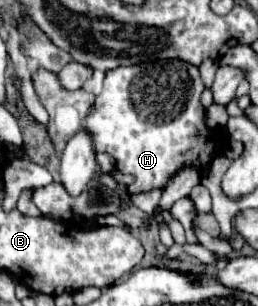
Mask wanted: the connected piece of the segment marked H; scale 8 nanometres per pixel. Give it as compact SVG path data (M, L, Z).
M178 59L116 67L106 71L104 89L96 97L96 103L92 105L84 121L84 131L92 137L94 151L108 153L110 157L114 157L118 171L134 177L134 183L128 185L130 193L166 187L168 179L182 167L206 169L210 165L212 151L216 151L216 141L220 133L206 129L206 111L200 105L202 91L204 83L200 81L198 67Z

